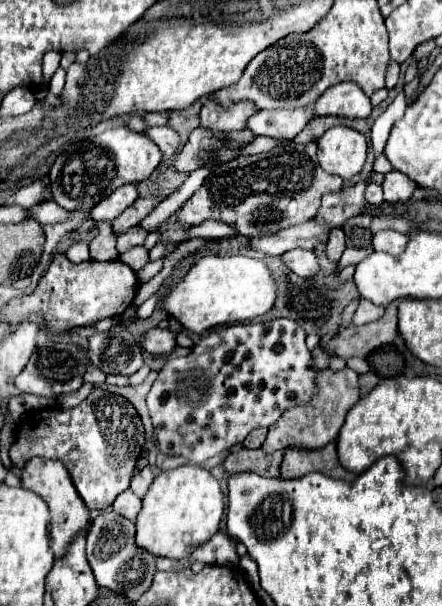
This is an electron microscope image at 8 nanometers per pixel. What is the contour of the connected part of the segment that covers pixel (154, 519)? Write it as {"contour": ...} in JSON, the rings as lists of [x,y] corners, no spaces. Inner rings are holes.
{"contour":[[[192,464],[166,470],[154,478],[150,490],[142,498],[142,510],[136,518],[136,546],[170,560],[188,558],[194,548],[218,532],[222,514],[224,496],[220,484],[208,470]]]}

